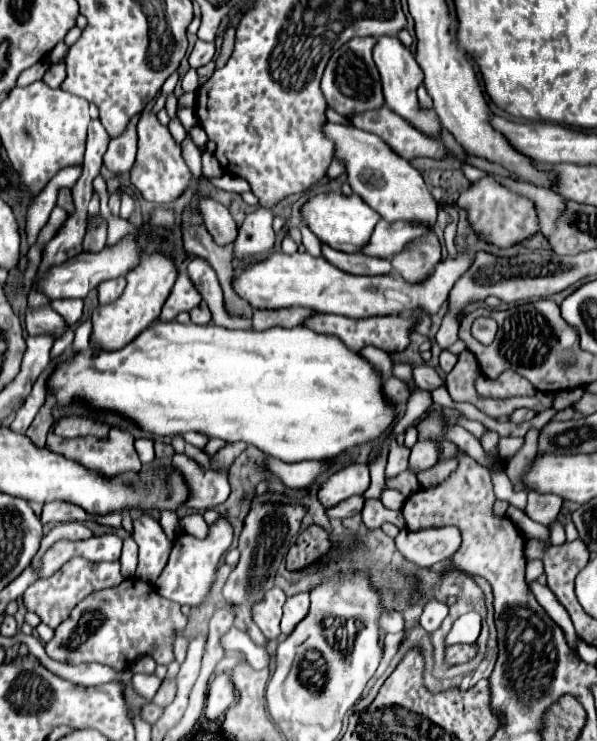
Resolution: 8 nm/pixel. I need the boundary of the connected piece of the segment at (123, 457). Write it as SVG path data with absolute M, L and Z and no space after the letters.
M112 428L110 430L110 436L108 440L98 440L98 438L74 438L74 440L64 440L56 434L48 434L48 442L46 442L46 448L50 452L56 452L60 456L66 456L68 460L74 460L82 466L86 466L88 470L94 470L94 472L102 472L106 474L108 478L114 478L118 474L124 474L124 472L138 472L142 468L142 462L134 450L134 438L126 432L126 430L118 430L118 428Z

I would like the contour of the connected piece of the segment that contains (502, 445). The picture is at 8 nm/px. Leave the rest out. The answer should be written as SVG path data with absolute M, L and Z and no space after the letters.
M501 437L500 442L498 442L498 456L500 460L510 460L518 450L524 444L524 438L521 437Z

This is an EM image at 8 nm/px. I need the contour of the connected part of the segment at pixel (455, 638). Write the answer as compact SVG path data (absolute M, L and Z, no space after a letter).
M468 612L468 614L460 616L454 622L454 626L452 626L452 630L450 630L448 638L446 638L446 644L448 646L450 644L458 644L458 642L474 644L478 634L480 634L480 624L482 624L482 620L480 620L478 612Z

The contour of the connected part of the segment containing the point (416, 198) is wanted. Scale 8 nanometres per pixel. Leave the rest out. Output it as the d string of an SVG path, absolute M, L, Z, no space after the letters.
M324 122L322 132L334 144L334 158L346 166L352 190L362 196L364 202L386 222L420 222L430 230L434 228L438 202L430 194L422 174L408 160L390 150L390 146L386 146L386 142L382 142L378 136L350 124Z

